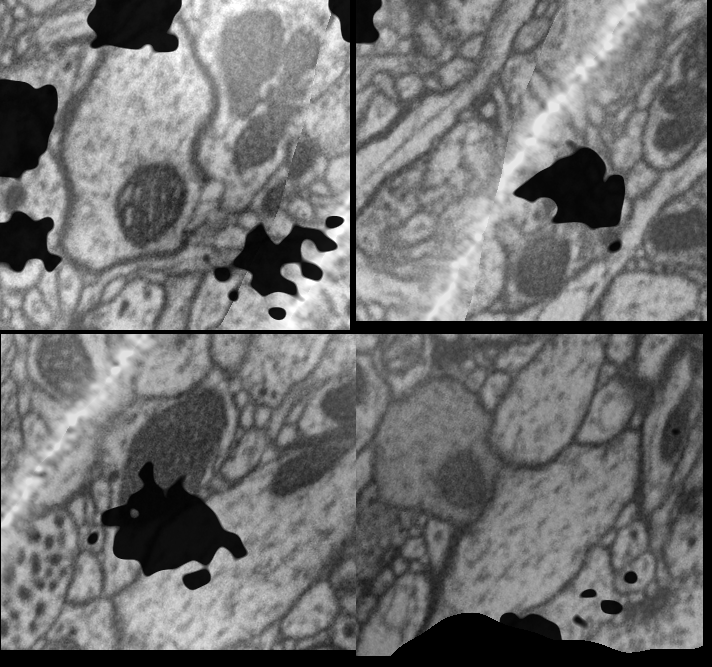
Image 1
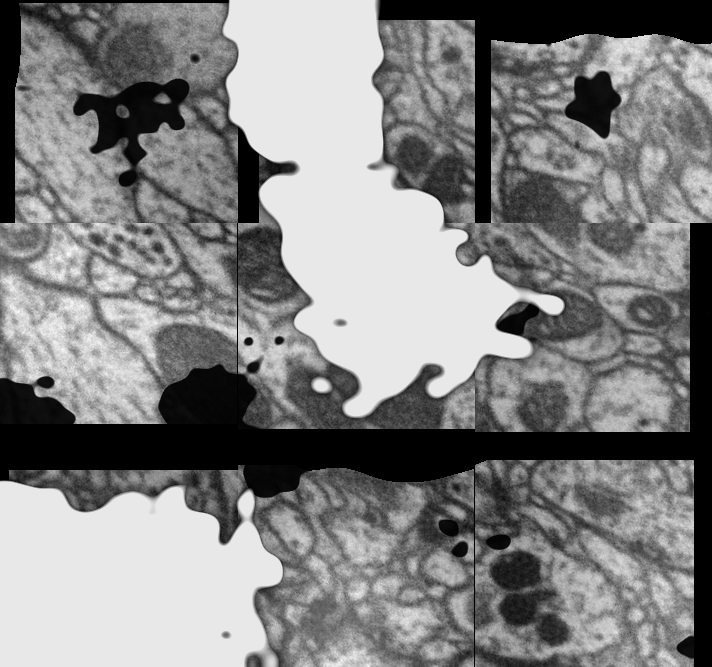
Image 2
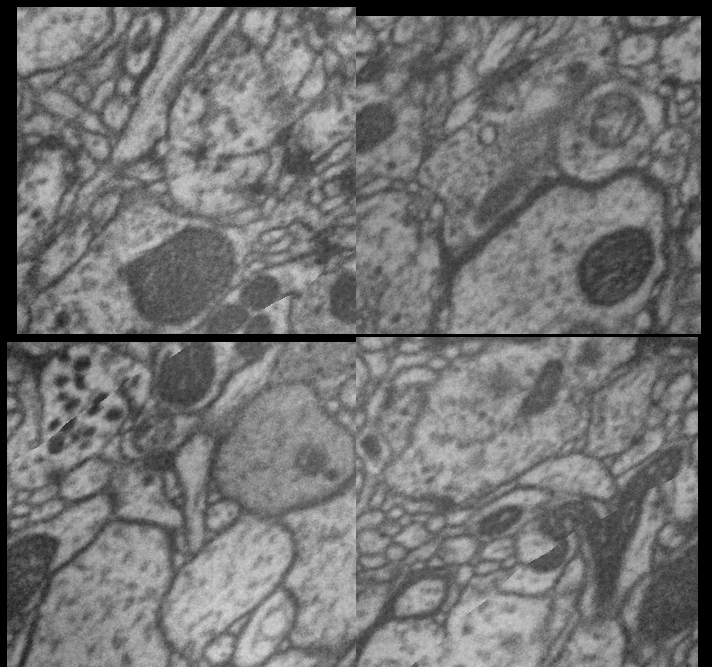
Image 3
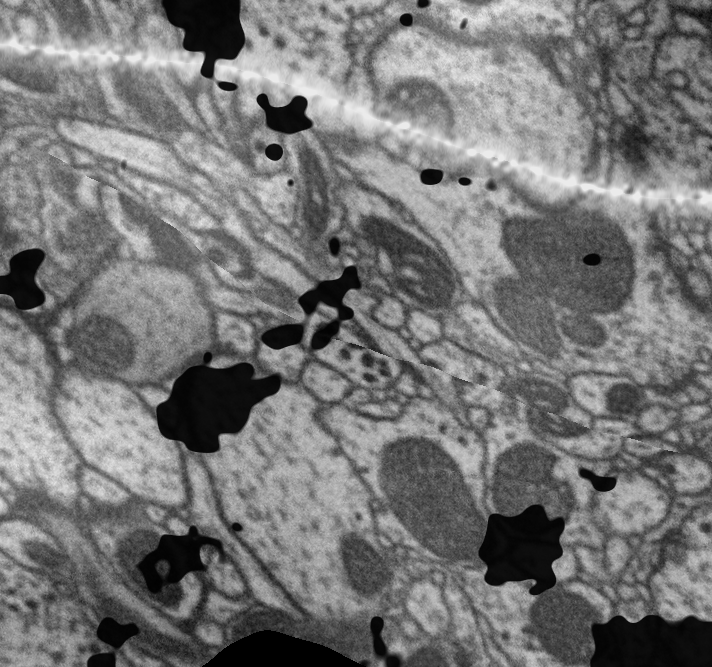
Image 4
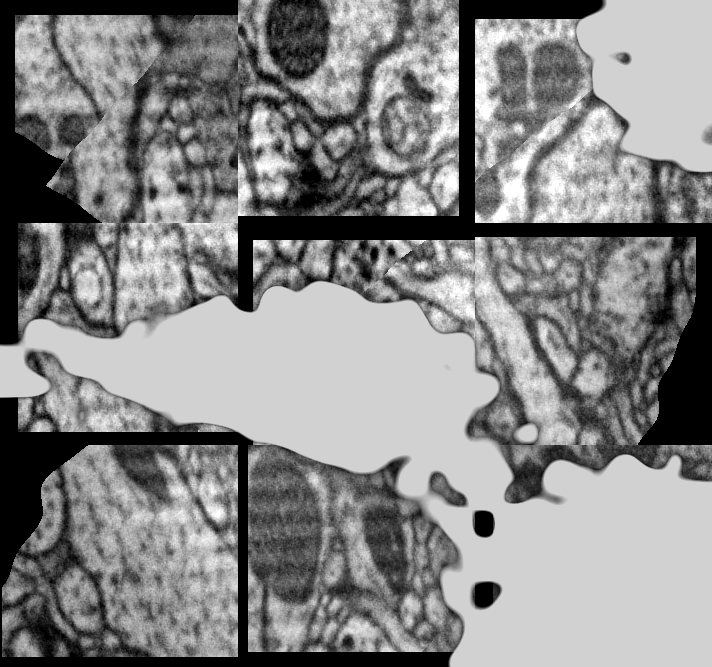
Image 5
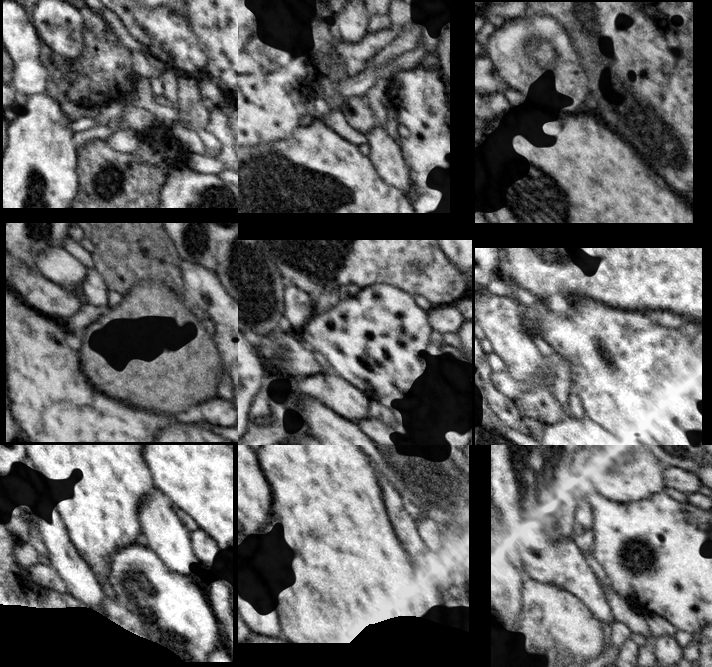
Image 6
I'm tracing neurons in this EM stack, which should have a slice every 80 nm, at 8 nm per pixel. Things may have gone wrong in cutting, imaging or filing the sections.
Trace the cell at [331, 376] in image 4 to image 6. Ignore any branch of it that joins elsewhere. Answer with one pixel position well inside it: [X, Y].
[329, 390]

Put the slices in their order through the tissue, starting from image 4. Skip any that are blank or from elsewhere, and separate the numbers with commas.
4, 2, 1, 5, 3, 6

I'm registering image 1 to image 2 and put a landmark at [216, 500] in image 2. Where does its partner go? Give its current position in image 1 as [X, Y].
[129, 267]

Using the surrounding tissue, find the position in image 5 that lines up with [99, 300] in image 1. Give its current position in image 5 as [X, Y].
[307, 147]

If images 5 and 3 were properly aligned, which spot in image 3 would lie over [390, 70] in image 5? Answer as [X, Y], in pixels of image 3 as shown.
[584, 167]

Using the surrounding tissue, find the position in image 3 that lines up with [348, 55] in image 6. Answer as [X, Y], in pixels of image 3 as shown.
[117, 134]

